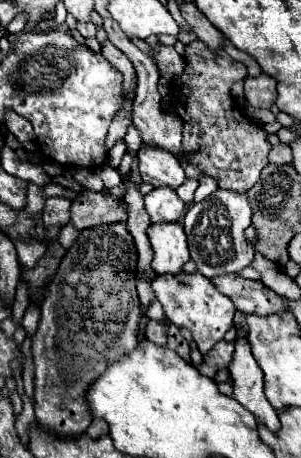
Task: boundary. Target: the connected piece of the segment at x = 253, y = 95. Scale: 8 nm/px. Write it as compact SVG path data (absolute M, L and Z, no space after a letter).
M260 74L256 78L244 80L246 100L254 108L270 108L276 100L276 80L272 76Z

